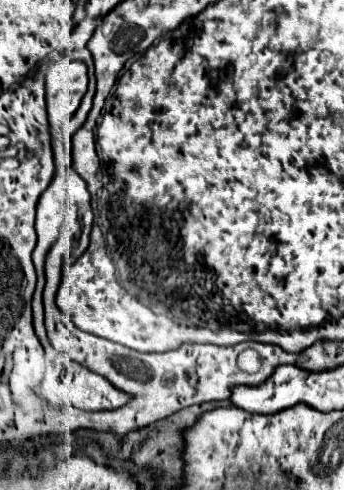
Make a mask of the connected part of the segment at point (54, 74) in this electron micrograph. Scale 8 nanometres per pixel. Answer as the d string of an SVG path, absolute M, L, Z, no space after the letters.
M63 58L53 62L45 74L47 114L51 136L63 136L61 126L77 112L87 90L87 66L81 60Z

